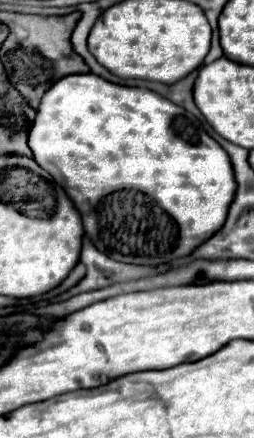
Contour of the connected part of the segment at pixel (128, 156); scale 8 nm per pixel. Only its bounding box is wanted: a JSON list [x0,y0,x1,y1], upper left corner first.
[28,74,234,266]

